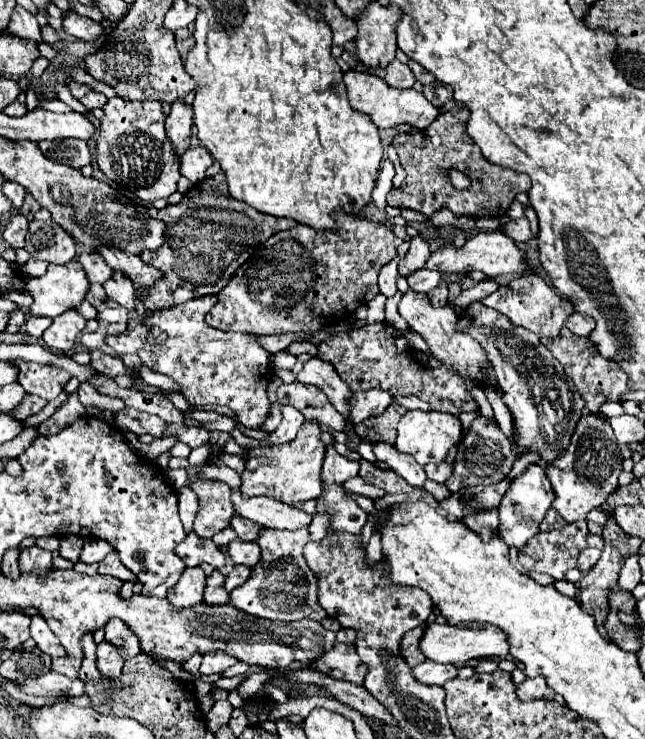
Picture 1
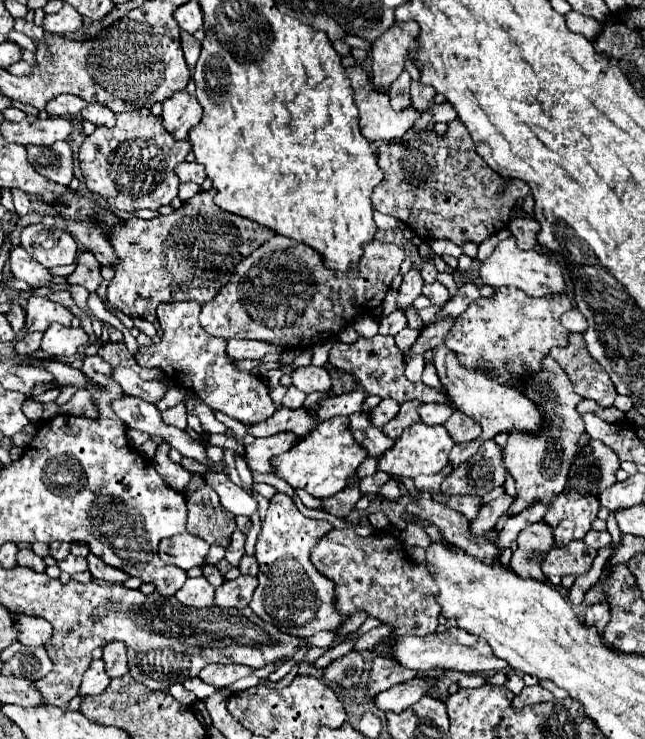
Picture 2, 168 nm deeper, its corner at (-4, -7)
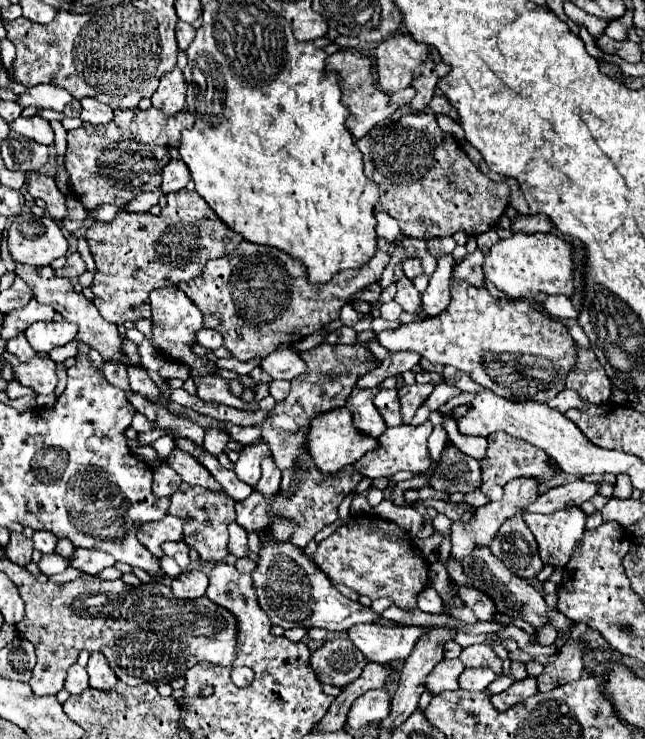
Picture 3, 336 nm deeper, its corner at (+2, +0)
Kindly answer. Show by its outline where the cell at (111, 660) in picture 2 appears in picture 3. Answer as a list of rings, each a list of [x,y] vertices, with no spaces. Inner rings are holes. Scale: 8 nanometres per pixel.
[[[91,652],[87,672],[89,672],[89,684],[93,688],[109,690],[117,684],[117,676],[115,676],[113,668],[109,666],[107,658],[103,656],[103,652]]]

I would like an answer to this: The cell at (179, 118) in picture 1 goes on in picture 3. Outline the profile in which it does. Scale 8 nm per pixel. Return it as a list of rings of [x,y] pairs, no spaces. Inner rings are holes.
[[[175,68],[173,72],[161,76],[159,88],[151,96],[151,102],[155,108],[161,108],[163,114],[175,116],[177,112],[185,110],[185,90],[187,90],[187,82],[183,78],[183,72]]]

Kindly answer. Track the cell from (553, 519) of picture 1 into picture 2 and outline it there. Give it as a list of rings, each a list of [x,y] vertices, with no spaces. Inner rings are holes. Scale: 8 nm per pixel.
[[[535,523],[525,527],[517,537],[517,549],[513,551],[509,567],[523,579],[547,581],[541,571],[541,563],[547,551],[553,547],[553,533],[547,523]]]

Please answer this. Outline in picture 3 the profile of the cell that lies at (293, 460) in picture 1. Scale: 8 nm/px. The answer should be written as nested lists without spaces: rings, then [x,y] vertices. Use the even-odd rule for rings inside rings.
[[[337,408],[333,412],[323,412],[323,416],[313,418],[313,424],[309,426],[309,434],[305,438],[305,448],[309,456],[315,460],[315,466],[323,476],[333,476],[347,464],[355,464],[365,452],[377,448],[377,440],[371,436],[361,436],[357,428],[353,428],[351,412],[347,408]]]

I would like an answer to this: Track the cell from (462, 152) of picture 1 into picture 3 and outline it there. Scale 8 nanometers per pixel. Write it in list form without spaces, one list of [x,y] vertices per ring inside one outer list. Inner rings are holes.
[[[431,112],[403,114],[399,120],[393,120],[387,126],[373,128],[369,136],[363,136],[355,144],[363,154],[365,174],[379,186],[381,198],[375,210],[393,216],[399,222],[403,236],[429,240],[437,236],[453,236],[459,230],[477,236],[495,228],[509,204],[509,186],[505,184],[505,180],[495,182],[489,176],[481,174],[479,168],[469,160],[469,156],[459,148],[457,140],[437,126],[435,114]]]

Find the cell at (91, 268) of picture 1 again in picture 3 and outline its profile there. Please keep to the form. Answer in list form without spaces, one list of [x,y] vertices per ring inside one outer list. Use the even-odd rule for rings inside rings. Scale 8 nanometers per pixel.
[[[73,252],[71,256],[67,256],[67,264],[61,268],[61,270],[55,270],[57,276],[65,276],[65,278],[77,278],[85,272],[85,262],[81,258],[79,252]]]

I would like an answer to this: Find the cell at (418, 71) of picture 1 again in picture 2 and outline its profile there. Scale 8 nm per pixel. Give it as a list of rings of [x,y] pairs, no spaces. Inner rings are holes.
[[[413,81],[411,83],[411,99],[413,99],[413,107],[419,113],[423,113],[435,105],[435,91],[431,87],[425,87],[421,81]]]

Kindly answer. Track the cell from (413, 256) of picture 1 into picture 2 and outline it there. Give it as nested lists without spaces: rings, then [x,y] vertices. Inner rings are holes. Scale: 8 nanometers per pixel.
[[[411,269],[409,273],[403,275],[403,283],[399,287],[399,297],[397,297],[397,309],[405,311],[409,307],[413,307],[415,297],[421,295],[421,287],[423,287],[423,279],[419,275],[419,271]]]

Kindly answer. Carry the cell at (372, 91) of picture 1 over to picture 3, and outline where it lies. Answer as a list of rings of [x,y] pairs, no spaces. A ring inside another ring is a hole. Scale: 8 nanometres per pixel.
[[[339,50],[333,56],[329,56],[327,60],[327,68],[337,70],[337,74],[341,76],[341,84],[343,84],[343,102],[349,106],[351,110],[351,118],[347,120],[347,128],[353,132],[355,138],[365,136],[371,128],[375,128],[377,124],[381,124],[383,120],[387,120],[398,108],[389,102],[389,96],[385,92],[381,92],[375,84],[373,84],[373,74],[371,74],[371,60],[359,52],[359,50]]]

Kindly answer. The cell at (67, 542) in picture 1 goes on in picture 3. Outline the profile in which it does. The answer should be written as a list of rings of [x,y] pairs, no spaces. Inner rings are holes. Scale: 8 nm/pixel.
[[[41,530],[41,532],[35,532],[33,542],[35,542],[35,548],[37,548],[41,554],[49,554],[49,552],[55,552],[57,536],[53,536],[51,532]]]

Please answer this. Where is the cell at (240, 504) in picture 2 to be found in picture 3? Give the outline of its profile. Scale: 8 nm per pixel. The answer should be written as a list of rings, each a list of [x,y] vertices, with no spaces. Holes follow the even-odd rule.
[[[175,448],[167,464],[183,478],[183,482],[193,484],[193,486],[203,486],[217,494],[223,494],[221,484],[217,484],[217,480],[211,476],[211,472],[201,462],[193,460],[193,456],[185,456],[185,452]]]

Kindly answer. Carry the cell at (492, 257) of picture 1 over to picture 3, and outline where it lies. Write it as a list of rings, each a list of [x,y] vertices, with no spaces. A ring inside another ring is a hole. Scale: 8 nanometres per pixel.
[[[513,234],[507,240],[499,240],[485,254],[483,274],[485,280],[513,298],[545,292],[545,294],[573,294],[573,250],[569,242],[555,234]]]

